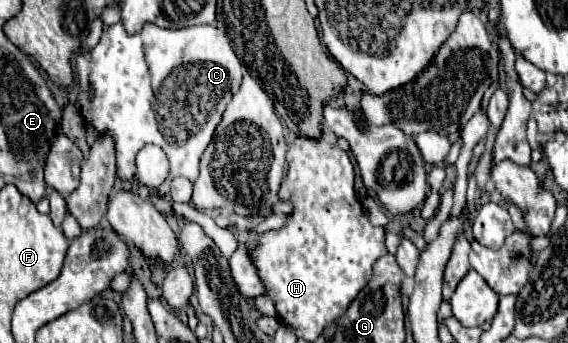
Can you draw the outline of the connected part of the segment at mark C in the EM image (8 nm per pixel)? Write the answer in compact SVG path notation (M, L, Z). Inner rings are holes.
M122 22L104 28L100 42L92 50L80 50L76 56L76 72L78 72L78 102L80 114L88 126L94 126L98 134L110 134L114 140L116 152L116 174L120 180L132 180L136 172L134 158L144 144L160 146L170 160L170 176L162 186L158 186L158 194L166 196L170 192L170 182L176 176L184 176L190 182L198 178L198 162L206 146L210 144L218 122L222 120L222 112L228 100L234 96L236 88L240 88L242 80L242 62L234 54L230 40L224 30L216 26L188 26L188 28L160 28L156 24L144 24L138 34L126 34ZM120 62L146 62L148 72L138 72L126 64L124 68L124 86L126 92L120 90Z

